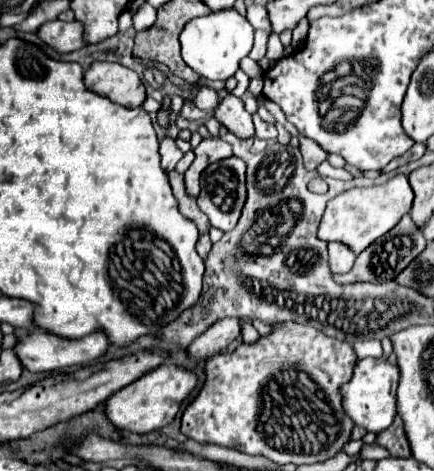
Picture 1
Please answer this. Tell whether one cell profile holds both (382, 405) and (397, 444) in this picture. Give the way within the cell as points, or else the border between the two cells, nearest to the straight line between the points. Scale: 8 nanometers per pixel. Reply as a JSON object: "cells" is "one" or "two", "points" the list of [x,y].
{"cells":"two","points":[[377,435],[378,432],[382,432],[382,430],[386,430],[386,428],[389,428],[394,423],[394,420],[397,417]]}

